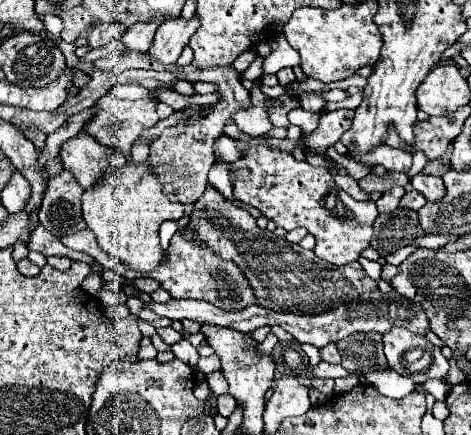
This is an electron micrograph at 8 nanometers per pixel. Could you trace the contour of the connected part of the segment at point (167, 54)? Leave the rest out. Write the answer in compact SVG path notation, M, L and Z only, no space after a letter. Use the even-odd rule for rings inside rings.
M178 17L178 19L168 19L158 25L156 37L152 41L152 47L148 51L152 61L158 61L162 65L172 65L180 57L182 49L186 47L190 35L196 31L198 19L192 17L190 21Z

